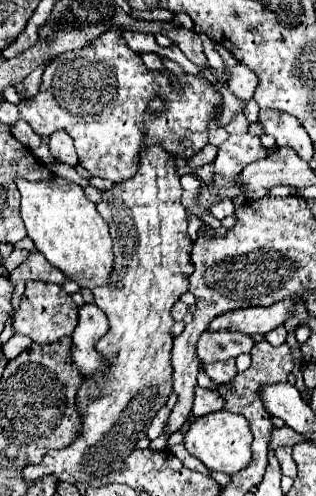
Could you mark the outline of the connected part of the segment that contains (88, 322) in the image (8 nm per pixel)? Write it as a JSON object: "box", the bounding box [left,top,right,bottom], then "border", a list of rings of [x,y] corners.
{"box":[73,303,109,377],"border":[[[85,303],[79,307],[79,323],[73,331],[73,361],[85,377],[93,377],[109,365],[101,355],[95,351],[95,343],[109,331],[107,315],[95,305]]]}

